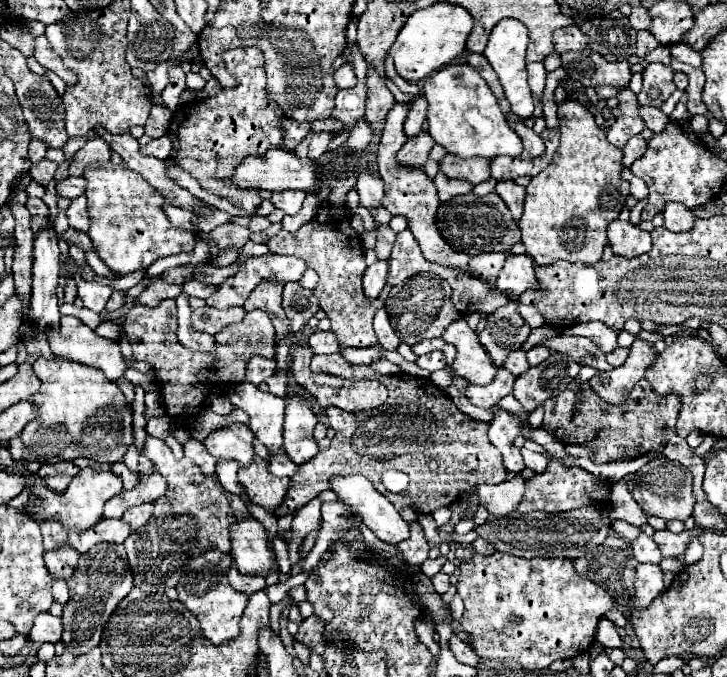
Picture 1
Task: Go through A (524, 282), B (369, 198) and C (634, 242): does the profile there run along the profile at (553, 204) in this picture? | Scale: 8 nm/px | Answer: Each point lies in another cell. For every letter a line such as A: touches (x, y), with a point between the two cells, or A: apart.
A: touches (531, 258)
B: apart
C: touches (607, 227)

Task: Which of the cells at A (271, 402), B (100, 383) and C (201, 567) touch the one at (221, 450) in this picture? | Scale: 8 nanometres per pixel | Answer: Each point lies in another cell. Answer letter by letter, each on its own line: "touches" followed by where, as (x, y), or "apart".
A: touches (251, 430)
B: apart
C: apart

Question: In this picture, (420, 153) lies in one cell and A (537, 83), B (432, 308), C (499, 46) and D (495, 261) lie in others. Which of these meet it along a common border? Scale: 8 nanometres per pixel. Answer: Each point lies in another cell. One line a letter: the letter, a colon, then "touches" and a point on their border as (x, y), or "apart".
A: apart
B: apart
C: apart
D: touches (405, 163)

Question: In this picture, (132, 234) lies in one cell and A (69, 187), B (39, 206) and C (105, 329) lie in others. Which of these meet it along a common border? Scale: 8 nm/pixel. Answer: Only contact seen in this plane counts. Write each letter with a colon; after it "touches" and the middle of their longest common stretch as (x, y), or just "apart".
A: touches (85, 183)
B: apart
C: apart

